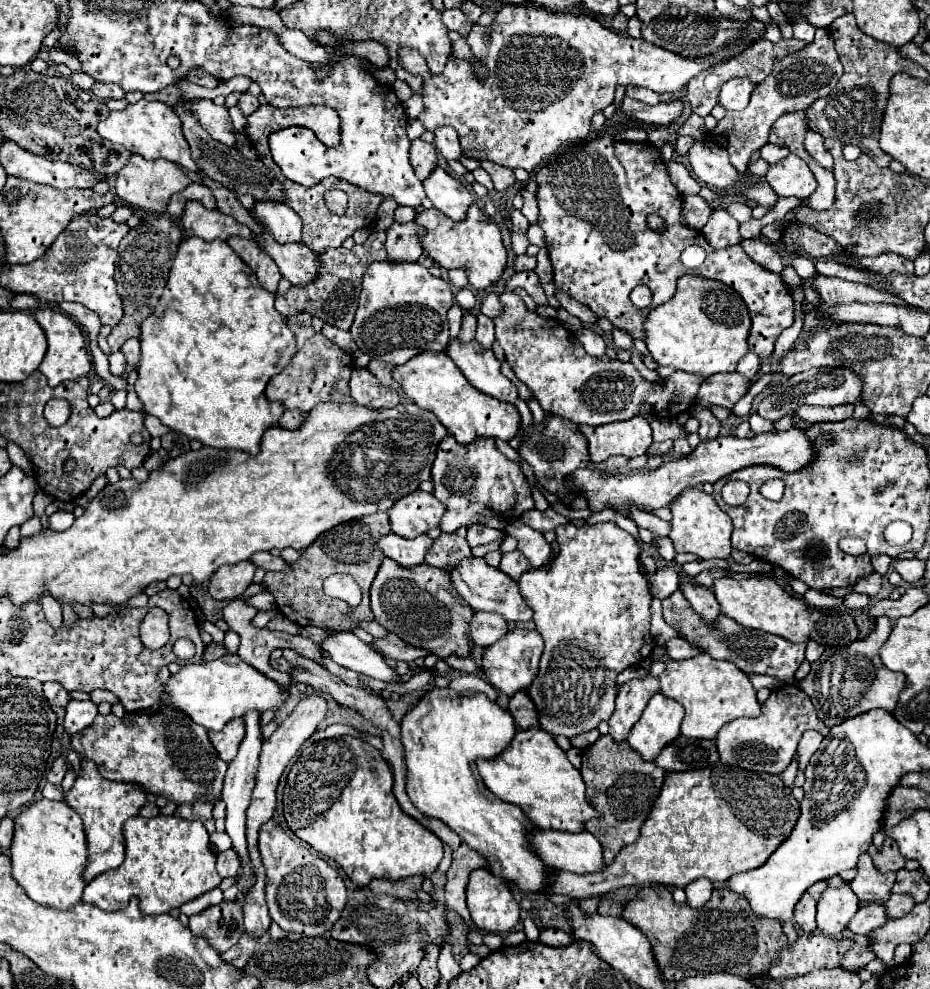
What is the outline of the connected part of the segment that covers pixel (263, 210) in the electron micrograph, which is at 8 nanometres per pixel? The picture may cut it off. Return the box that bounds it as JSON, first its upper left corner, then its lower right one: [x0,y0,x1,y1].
[256,203,302,243]

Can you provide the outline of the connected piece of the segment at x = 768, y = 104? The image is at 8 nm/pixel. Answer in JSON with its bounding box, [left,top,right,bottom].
[710,29,844,173]

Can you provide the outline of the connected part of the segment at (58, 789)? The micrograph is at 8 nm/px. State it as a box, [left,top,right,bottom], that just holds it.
[42,783,64,801]

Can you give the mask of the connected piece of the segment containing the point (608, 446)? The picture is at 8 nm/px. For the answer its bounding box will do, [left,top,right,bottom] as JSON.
[578,415,652,463]

